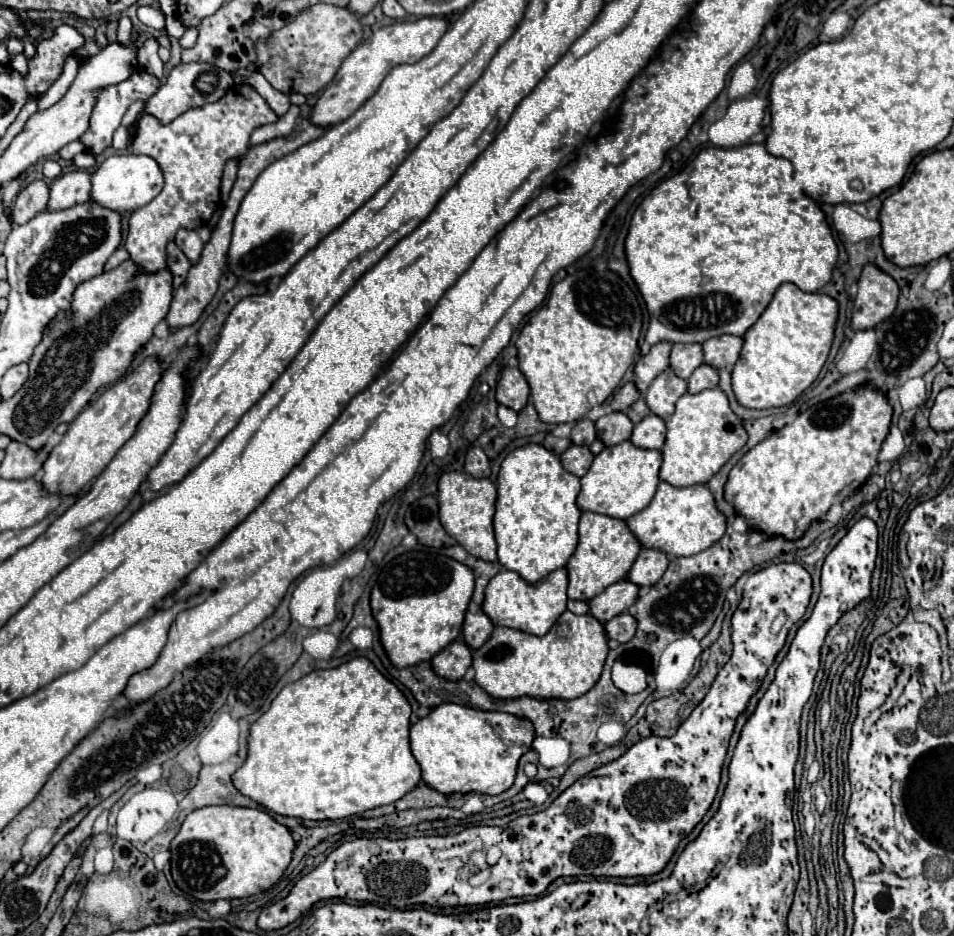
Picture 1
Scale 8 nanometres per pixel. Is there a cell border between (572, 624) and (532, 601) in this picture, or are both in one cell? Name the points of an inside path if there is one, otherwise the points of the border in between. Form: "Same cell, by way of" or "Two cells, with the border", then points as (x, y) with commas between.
Two cells, with the border (495, 626), (510, 627), (510, 629), (517, 629), (530, 635), (536, 635), (536, 637), (543, 637), (560, 618), (560, 615), (567, 610)

